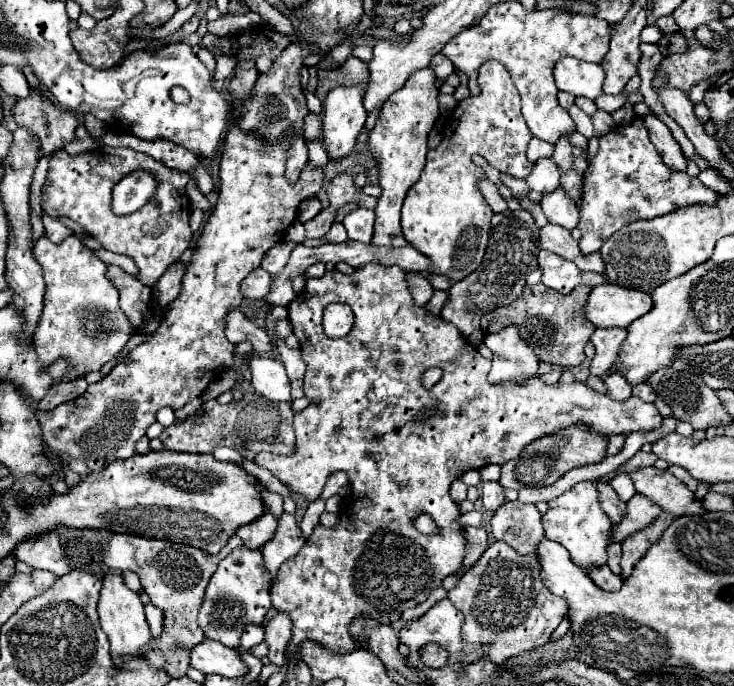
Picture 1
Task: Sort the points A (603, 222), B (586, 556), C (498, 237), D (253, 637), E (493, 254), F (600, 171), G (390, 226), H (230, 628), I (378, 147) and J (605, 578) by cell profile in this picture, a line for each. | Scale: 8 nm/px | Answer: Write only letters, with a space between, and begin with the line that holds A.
A F
B
C E
D
G I
H
J

